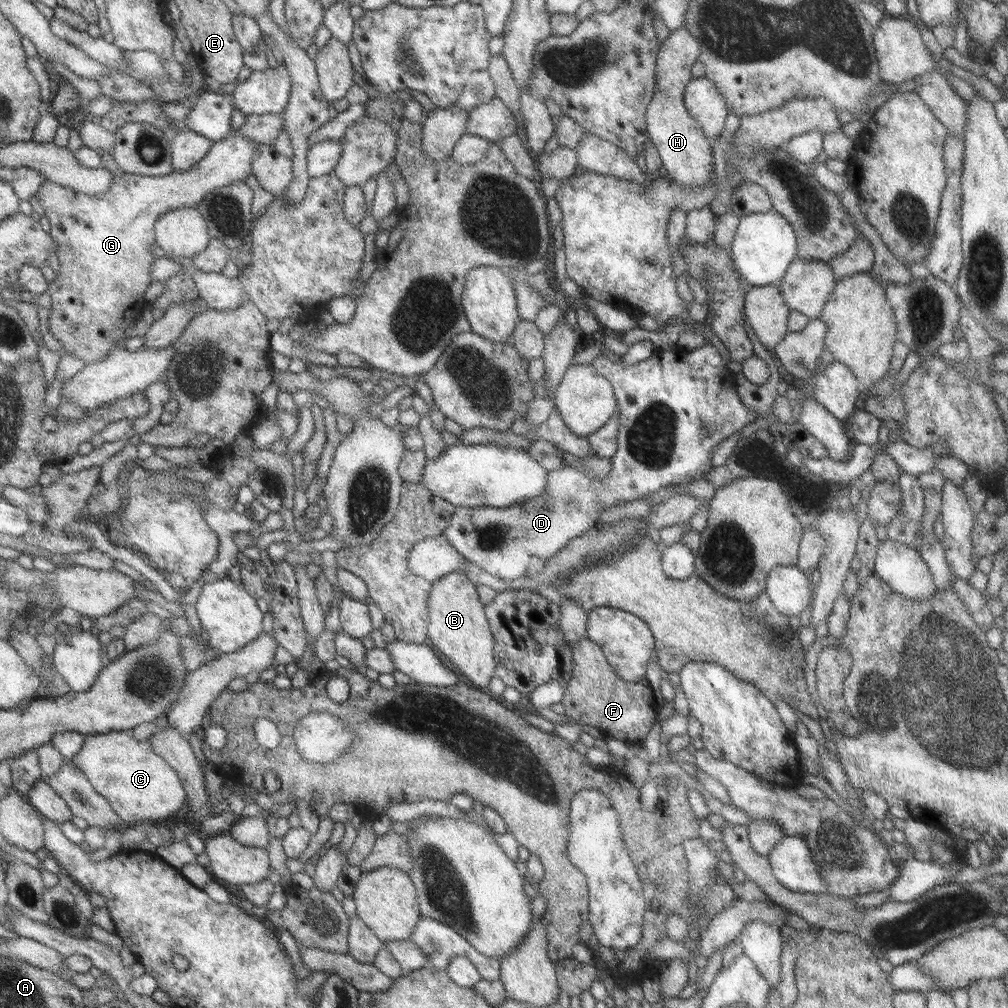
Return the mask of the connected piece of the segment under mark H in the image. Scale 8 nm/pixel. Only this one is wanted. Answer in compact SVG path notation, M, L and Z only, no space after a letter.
M685 26L669 32L658 44L653 81L653 94L644 114L646 136L656 148L665 174L683 188L699 188L713 180L713 159L711 139L703 135L693 116L685 110L683 87L691 80L690 68L699 54L699 41L685 29Z

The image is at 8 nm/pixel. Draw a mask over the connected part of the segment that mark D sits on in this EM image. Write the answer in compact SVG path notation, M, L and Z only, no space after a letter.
M701 341L699 347L692 351L678 348L669 352L654 351L646 360L629 366L610 362L601 355L595 357L591 364L596 374L604 377L612 387L619 422L617 446L608 458L608 472L602 481L593 481L578 473L573 465L563 465L546 472L545 489L523 503L513 503L513 506L505 508L457 506L444 535L465 560L481 571L504 581L519 578L525 575L532 558L547 560L569 540L596 527L597 516L605 508L615 507L617 502L643 499L665 487L699 480L712 470L710 460L715 446L758 417L741 403L737 392L733 392L733 376L726 372L726 364L707 341Z

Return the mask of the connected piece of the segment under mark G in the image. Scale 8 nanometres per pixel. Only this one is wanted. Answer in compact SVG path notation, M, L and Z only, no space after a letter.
M230 133L223 140L215 141L212 151L191 170L174 170L165 176L115 175L113 187L101 195L87 195L45 180L38 192L39 203L50 221L50 234L59 244L55 254L60 263L56 279L50 282L46 290L52 299L48 327L50 334L62 343L66 356L71 355L87 364L106 360L115 348L122 347L121 341L125 340L127 330L132 327L137 315L150 304L145 300L145 292L153 284L153 264L156 259L153 244L156 244L157 221L167 212L198 206L209 193L221 187L246 181L253 174L256 146L261 144L248 140L247 136Z

